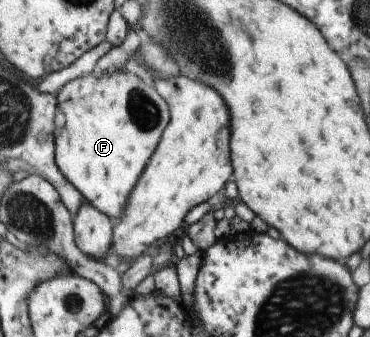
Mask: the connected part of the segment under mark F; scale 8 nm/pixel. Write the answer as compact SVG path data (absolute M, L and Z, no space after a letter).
M126 69L103 72L97 70L64 85L57 95L57 104L65 122L56 136L56 161L65 176L83 193L85 201L94 204L112 220L119 220L127 211L128 200L139 183L145 167L156 154L161 134L169 124L169 104L155 90L154 82L143 80L139 74Z

